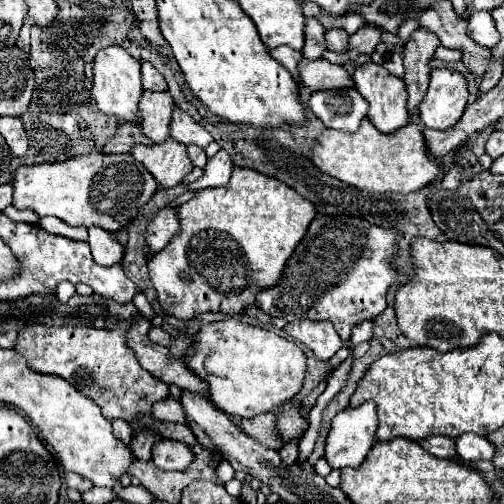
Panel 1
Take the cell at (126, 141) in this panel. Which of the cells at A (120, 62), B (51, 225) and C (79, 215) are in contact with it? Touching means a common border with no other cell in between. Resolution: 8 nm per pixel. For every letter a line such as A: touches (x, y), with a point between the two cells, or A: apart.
A: touches (129, 121)
B: apart
C: touches (116, 153)

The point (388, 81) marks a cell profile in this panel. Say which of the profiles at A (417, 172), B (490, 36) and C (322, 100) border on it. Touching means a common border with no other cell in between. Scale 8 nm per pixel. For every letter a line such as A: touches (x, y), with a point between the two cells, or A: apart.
A: touches (382, 131)
B: apart
C: touches (364, 98)

